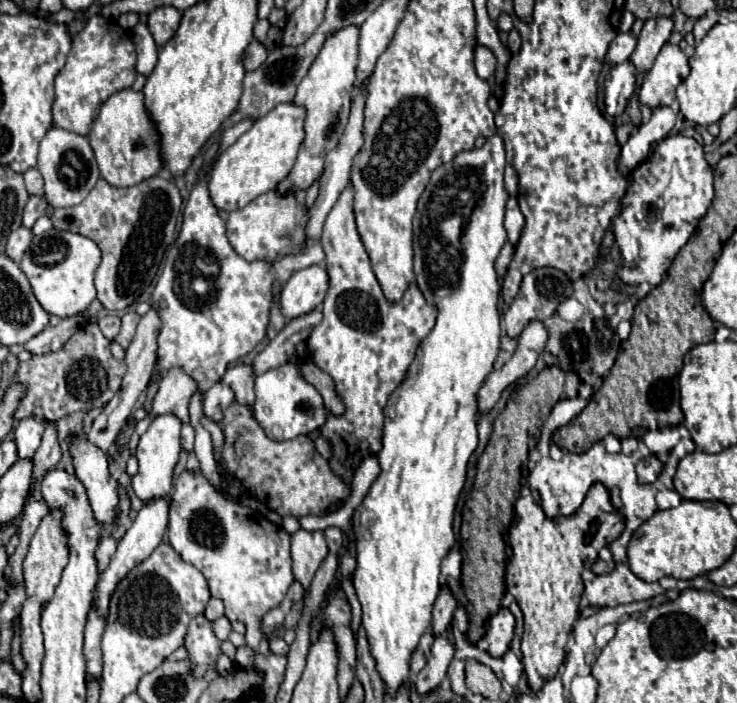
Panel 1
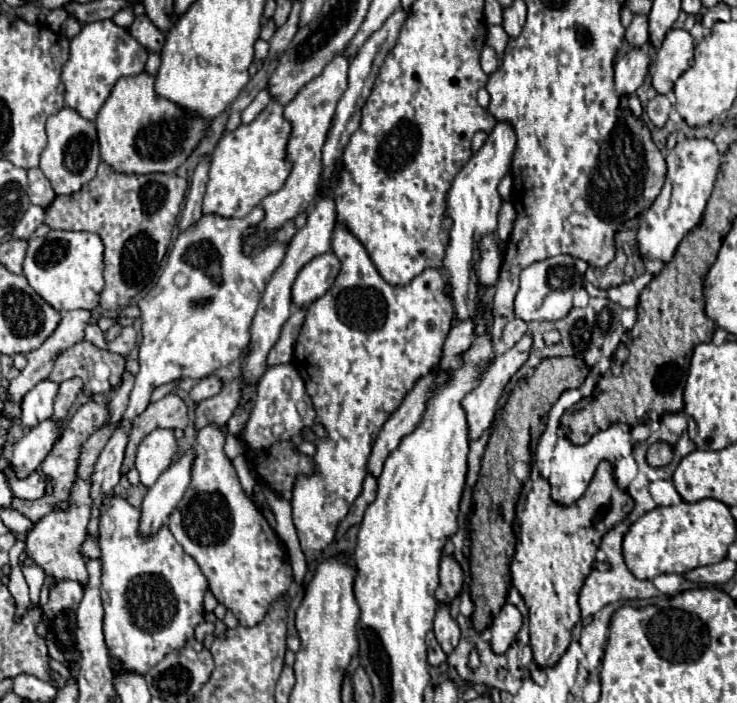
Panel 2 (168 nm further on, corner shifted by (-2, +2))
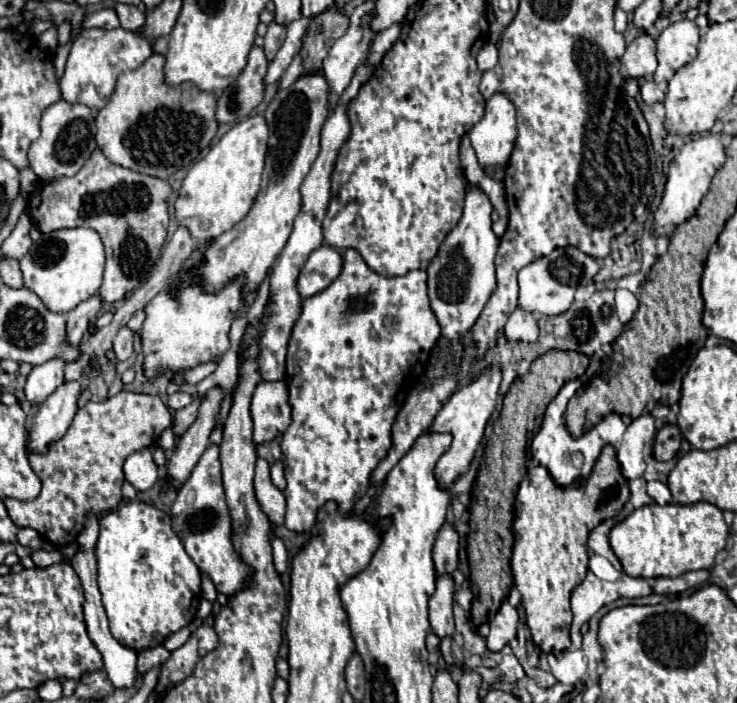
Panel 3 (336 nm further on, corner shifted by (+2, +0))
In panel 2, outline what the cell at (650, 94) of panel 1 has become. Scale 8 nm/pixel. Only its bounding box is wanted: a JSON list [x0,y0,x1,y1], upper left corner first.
[652,28,694,94]

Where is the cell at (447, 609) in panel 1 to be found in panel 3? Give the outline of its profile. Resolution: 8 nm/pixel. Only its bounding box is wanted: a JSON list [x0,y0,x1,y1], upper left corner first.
[432,524,458,576]

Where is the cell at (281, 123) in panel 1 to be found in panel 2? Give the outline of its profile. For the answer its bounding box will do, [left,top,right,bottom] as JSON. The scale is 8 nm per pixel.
[202,100,292,218]

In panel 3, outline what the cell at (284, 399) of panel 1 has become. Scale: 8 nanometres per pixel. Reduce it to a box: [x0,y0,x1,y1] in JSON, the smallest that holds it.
[250,380,292,446]

